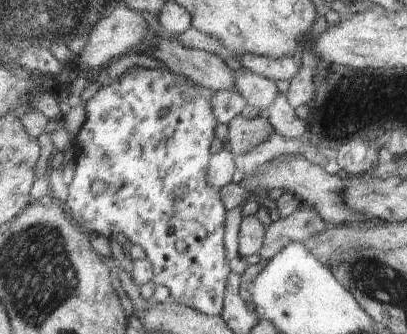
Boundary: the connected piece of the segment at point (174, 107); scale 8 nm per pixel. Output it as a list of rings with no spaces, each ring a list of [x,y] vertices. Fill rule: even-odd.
[[[133,67],[129,69],[119,80],[112,82],[108,86],[102,86],[93,97],[86,103],[85,111],[87,121],[82,131],[78,133],[74,141],[74,160],[76,165],[75,176],[69,187],[69,198],[63,206],[71,218],[78,224],[84,223],[84,227],[90,231],[91,235],[102,236],[106,238],[117,237],[119,239],[127,238],[134,245],[139,245],[144,249],[146,258],[154,267],[153,285],[165,286],[170,291],[170,301],[176,305],[190,307],[196,311],[202,311],[204,315],[220,317],[225,312],[226,289],[229,288],[230,270],[229,261],[226,257],[225,224],[227,219],[226,207],[220,199],[220,189],[216,189],[209,179],[209,171],[213,155],[210,154],[210,145],[214,141],[216,133],[216,123],[219,121],[214,115],[212,106],[212,89],[194,85],[192,81],[173,73],[167,69],[145,69],[142,67]],[[94,181],[104,181],[106,188],[101,194],[92,193]],[[184,185],[182,195],[174,197],[174,189]]]

